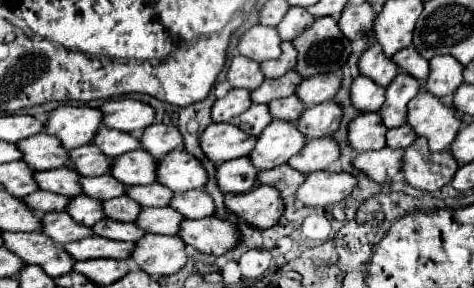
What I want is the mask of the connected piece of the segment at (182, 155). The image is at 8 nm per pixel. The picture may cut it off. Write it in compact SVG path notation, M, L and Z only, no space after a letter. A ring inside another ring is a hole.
M175 149L173 153L169 153L159 161L157 181L173 189L173 193L203 189L207 179L209 177L203 163L185 149Z

